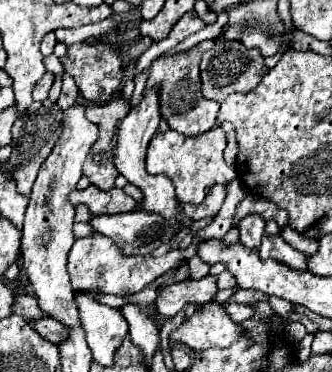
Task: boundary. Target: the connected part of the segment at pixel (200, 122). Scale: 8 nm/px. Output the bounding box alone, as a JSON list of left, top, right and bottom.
[145,40,219,136]

